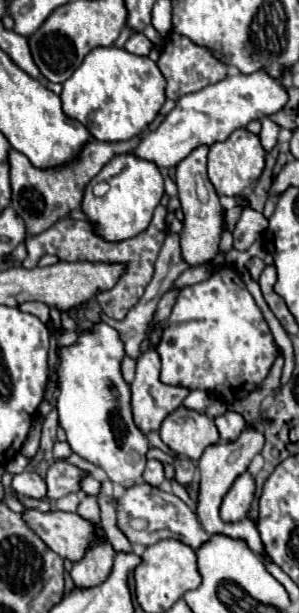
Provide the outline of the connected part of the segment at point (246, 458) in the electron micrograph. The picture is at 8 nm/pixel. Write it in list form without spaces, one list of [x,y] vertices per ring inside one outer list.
[[[245,428],[241,432],[241,436],[233,442],[217,442],[217,444],[211,444],[201,460],[199,460],[199,474],[201,474],[201,486],[199,486],[199,502],[197,502],[197,516],[199,516],[199,522],[201,526],[205,528],[207,534],[225,534],[225,536],[231,536],[231,538],[243,538],[247,540],[249,548],[263,556],[263,558],[269,558],[265,548],[263,548],[263,542],[259,538],[259,532],[255,528],[255,524],[251,520],[239,520],[239,522],[233,522],[233,524],[225,524],[221,518],[219,518],[219,506],[221,506],[221,500],[223,496],[227,494],[227,490],[231,488],[231,484],[235,482],[237,476],[241,476],[247,466],[251,464],[253,456],[261,452],[263,448],[263,432],[259,428]]]

